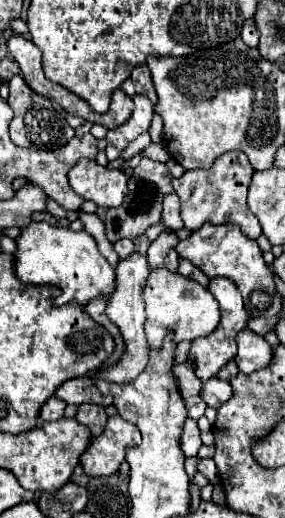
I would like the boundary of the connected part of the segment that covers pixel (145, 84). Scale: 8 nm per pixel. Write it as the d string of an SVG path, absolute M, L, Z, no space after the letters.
M140 64L132 70L132 82L136 86L136 94L142 94L146 98L152 100L152 104L156 102L156 92L154 92L154 86L152 86L152 76L150 76L150 70L146 64Z

